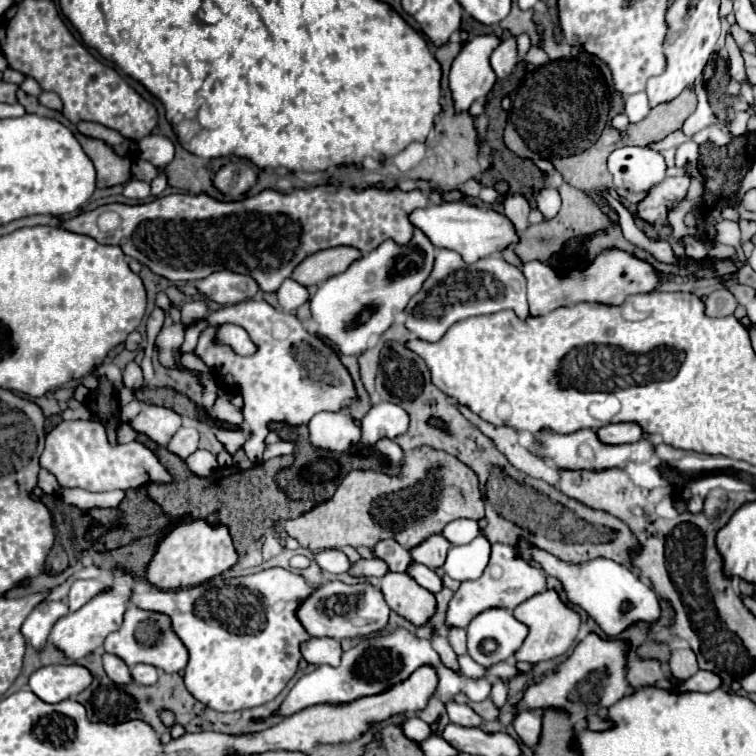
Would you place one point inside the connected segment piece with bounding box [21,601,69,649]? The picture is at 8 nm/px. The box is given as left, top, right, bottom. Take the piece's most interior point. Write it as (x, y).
(36, 628)

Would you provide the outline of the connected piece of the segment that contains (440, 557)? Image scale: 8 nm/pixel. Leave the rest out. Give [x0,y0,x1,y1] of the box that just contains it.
[409,535,449,569]

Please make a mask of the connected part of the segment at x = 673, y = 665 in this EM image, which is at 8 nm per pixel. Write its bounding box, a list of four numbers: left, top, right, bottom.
[669,647,699,681]

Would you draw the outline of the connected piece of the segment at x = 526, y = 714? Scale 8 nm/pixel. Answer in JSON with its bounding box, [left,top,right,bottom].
[513,711,541,747]

